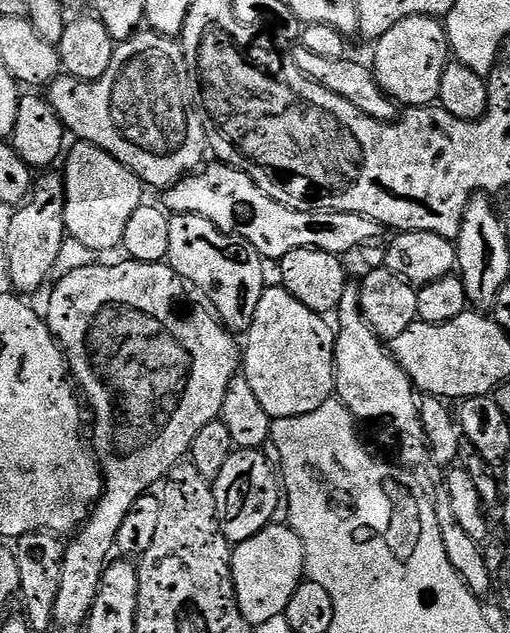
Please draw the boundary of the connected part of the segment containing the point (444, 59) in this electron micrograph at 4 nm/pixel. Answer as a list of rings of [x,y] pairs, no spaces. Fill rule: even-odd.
[[[411,16],[407,20],[399,20],[391,32],[376,39],[374,46],[377,47],[373,50],[372,77],[394,102],[405,108],[420,108],[438,101],[439,86],[451,61],[449,36],[442,19]]]

